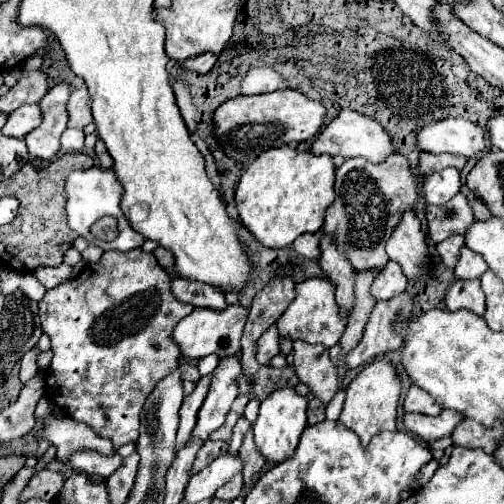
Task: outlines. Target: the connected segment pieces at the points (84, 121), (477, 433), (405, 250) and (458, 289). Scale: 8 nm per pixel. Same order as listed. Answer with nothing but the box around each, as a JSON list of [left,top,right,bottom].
[[67,87,93,129],[453,419,503,453],[387,209,427,277],[445,279,485,315]]

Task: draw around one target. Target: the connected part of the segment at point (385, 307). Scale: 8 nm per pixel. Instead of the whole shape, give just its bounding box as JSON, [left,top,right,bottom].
[343,293,413,369]

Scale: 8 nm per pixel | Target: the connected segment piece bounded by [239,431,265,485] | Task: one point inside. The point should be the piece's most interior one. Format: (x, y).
(252, 462)

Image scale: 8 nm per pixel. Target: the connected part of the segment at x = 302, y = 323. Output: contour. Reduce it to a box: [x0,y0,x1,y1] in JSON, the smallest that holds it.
[277,277,347,347]

